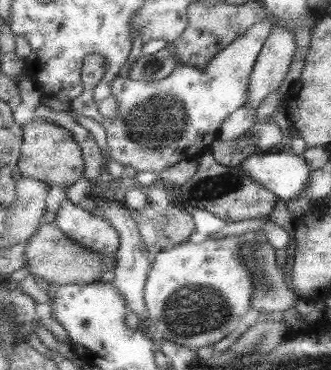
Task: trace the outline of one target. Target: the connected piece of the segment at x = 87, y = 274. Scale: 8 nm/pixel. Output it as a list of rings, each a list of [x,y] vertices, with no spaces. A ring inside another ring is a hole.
[[[41,223],[35,229],[35,233],[27,240],[23,256],[25,256],[26,272],[53,286],[95,282],[101,277],[101,273],[113,268],[115,258],[115,254],[109,256],[95,254],[85,246],[73,242],[54,223]]]

